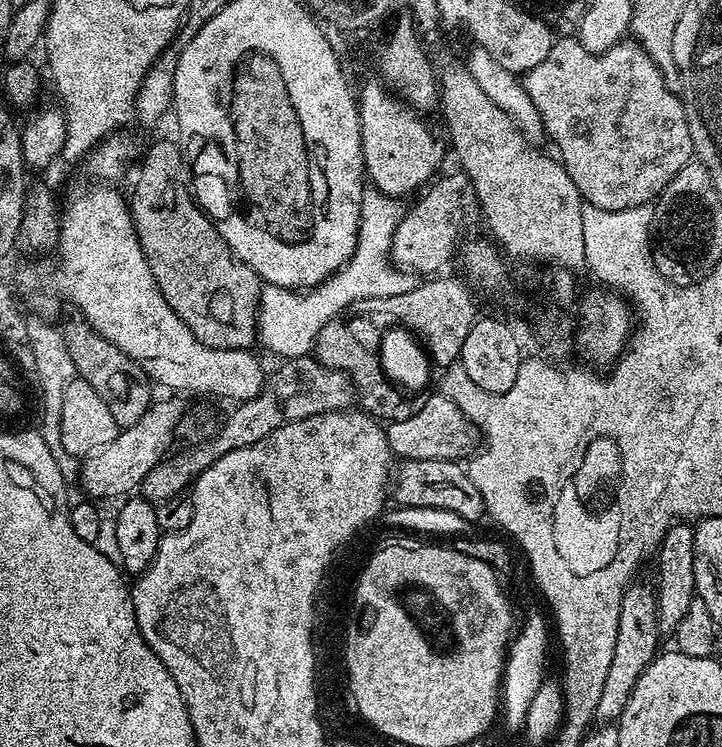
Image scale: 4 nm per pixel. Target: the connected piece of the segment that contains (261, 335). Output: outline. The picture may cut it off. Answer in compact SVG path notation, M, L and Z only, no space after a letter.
M371 186L365 187L354 254L324 283L300 291L275 286L265 287L261 291L258 317L258 340L261 345L264 343L270 351L280 356L307 357L322 326L326 326L328 320L339 317L339 312L347 304L349 307L358 300L371 300L374 296L406 294L416 287L417 277L394 263L392 239L406 211L405 205L400 205L396 200L399 199L395 195Z

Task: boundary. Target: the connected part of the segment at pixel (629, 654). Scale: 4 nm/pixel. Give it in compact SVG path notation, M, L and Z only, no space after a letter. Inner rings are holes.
M633 582L620 603L618 638L614 642L614 658L610 660L610 671L602 686L602 698L598 698L595 719L600 722L616 722L624 712L626 702L631 698L634 686L645 668L652 665L658 655L662 633L659 628L657 589L650 583Z

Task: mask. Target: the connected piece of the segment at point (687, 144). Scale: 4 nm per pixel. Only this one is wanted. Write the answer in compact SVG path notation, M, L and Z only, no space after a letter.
M575 35L560 36L553 43L550 54L546 54L546 58L542 62L538 62L538 66L534 66L534 70L523 73L522 83L526 94L530 94L534 106L540 112L547 139L550 138L556 143L556 148L560 151L558 159L563 164L566 174L570 174L574 186L578 186L580 199L585 204L593 204L602 210L626 210L634 206L642 206L655 201L665 186L674 178L674 174L678 174L678 170L682 170L682 166L693 163L692 139L690 138L690 126L686 122L684 101L677 93L675 96L672 93L675 91L664 83L664 75L658 70L658 66L650 58L650 54L646 54L646 50L637 44L635 39L625 38L610 50L598 53L588 52L583 42Z

